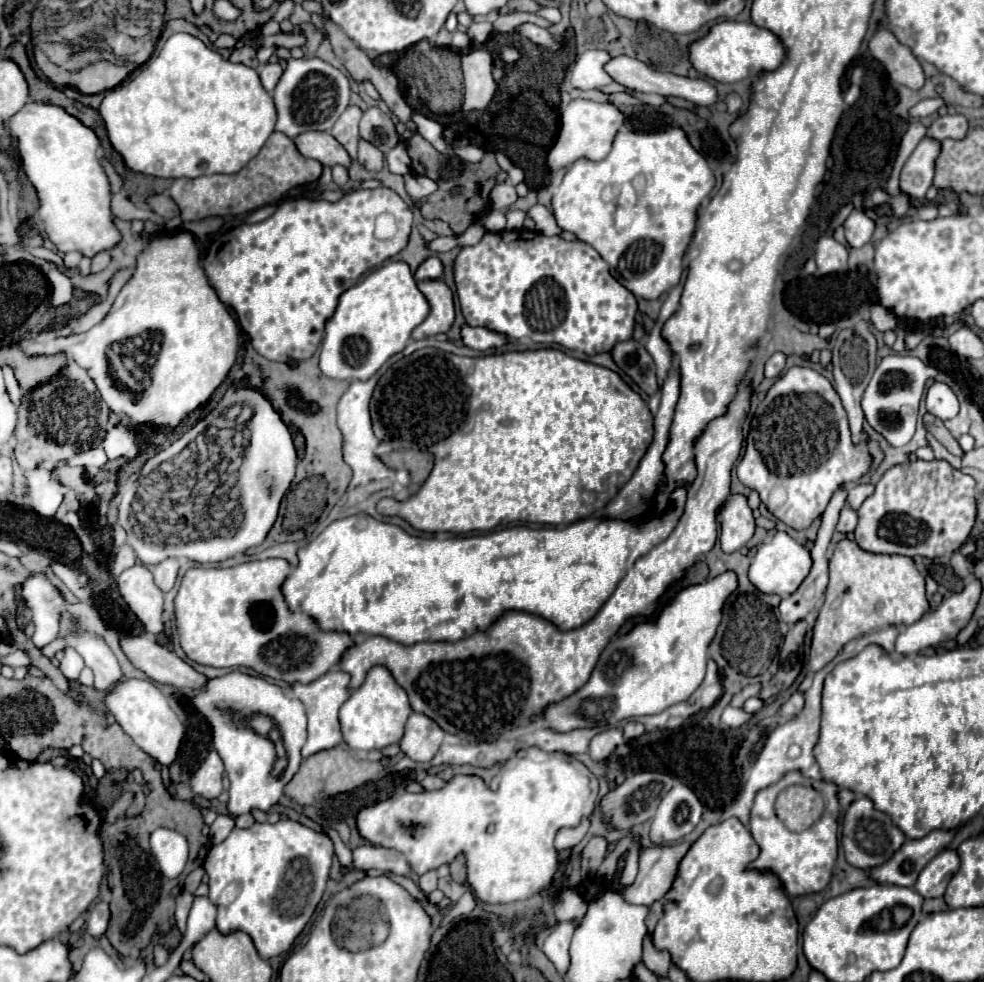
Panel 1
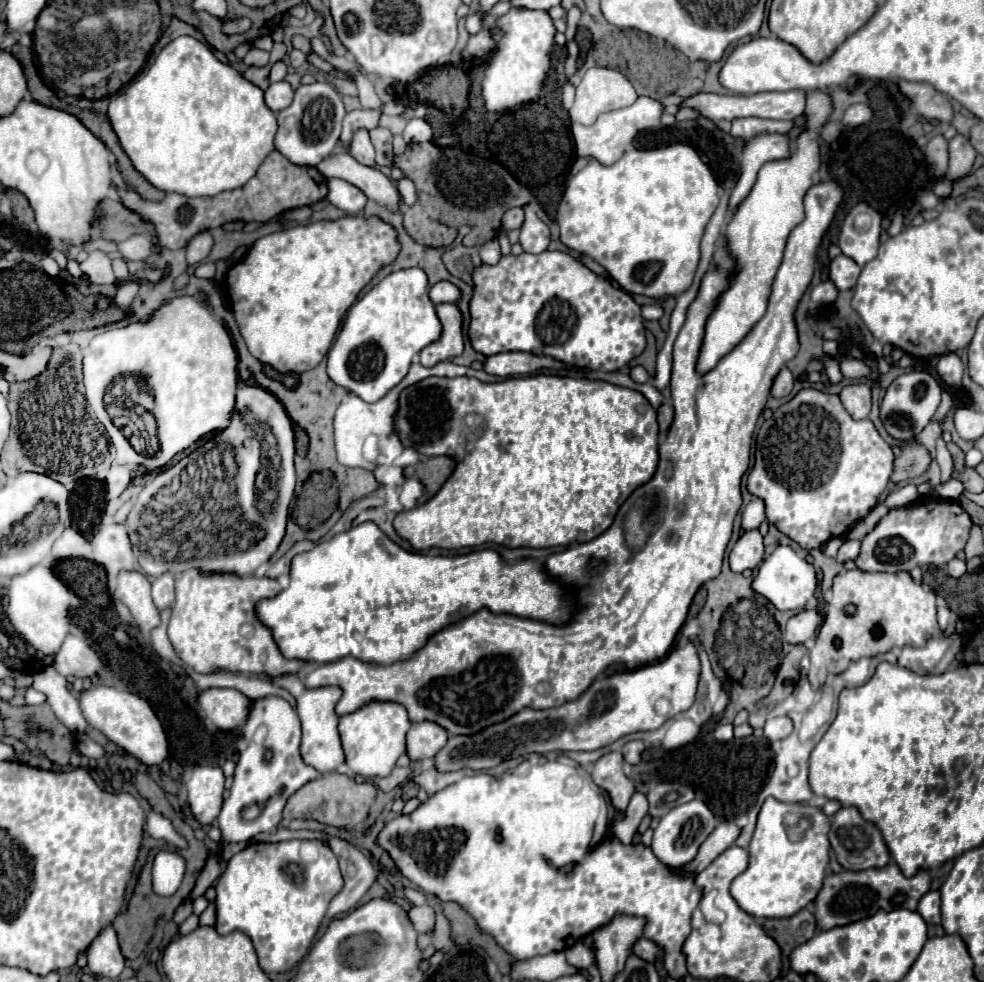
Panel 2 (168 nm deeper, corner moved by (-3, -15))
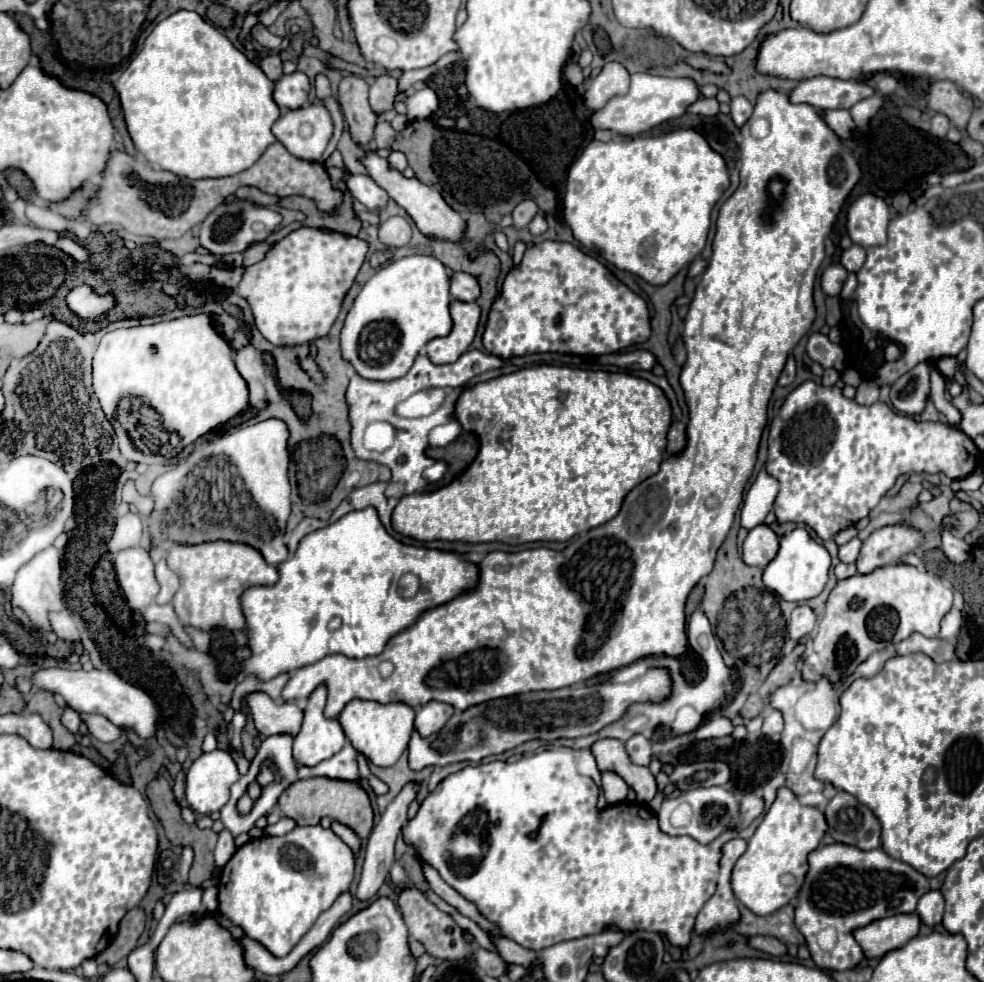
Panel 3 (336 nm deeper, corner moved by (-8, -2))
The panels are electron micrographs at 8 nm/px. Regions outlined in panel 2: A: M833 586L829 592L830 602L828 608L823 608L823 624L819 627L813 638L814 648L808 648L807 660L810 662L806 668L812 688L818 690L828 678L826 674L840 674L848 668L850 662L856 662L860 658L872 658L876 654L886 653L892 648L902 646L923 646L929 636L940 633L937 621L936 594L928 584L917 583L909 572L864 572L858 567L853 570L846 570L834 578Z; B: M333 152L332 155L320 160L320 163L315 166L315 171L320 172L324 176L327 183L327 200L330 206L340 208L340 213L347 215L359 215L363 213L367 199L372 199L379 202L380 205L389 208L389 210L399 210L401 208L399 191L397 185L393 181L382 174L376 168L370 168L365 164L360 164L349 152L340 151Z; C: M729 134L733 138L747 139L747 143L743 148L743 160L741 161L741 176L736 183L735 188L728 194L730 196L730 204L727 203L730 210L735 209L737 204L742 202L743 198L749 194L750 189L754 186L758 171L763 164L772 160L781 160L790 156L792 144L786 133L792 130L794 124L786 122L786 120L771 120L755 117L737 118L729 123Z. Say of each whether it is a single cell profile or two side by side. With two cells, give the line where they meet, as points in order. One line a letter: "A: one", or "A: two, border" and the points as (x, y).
A: one
B: two, border (326, 180), (330, 177), (345, 179), (355, 185), (367, 198)
C: two, border (785, 134), (778, 132), (758, 133), (747, 139)

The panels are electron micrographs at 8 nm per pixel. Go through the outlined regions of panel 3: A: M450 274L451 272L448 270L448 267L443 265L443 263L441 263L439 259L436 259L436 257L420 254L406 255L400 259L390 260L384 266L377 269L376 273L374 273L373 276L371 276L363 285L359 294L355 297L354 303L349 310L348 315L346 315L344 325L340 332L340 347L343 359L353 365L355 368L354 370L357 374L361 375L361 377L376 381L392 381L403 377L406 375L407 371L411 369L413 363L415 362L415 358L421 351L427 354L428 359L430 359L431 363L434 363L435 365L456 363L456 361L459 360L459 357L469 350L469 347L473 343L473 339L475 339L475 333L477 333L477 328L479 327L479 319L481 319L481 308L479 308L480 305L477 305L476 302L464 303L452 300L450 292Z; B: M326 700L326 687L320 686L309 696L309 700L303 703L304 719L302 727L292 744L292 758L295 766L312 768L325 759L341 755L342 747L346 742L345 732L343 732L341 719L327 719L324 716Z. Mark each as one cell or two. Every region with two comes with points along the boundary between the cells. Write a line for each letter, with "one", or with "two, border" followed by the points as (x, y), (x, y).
A: two, border (452, 300), (449, 303), (452, 321), (450, 331), (444, 336), (433, 338), (423, 350)
B: one

